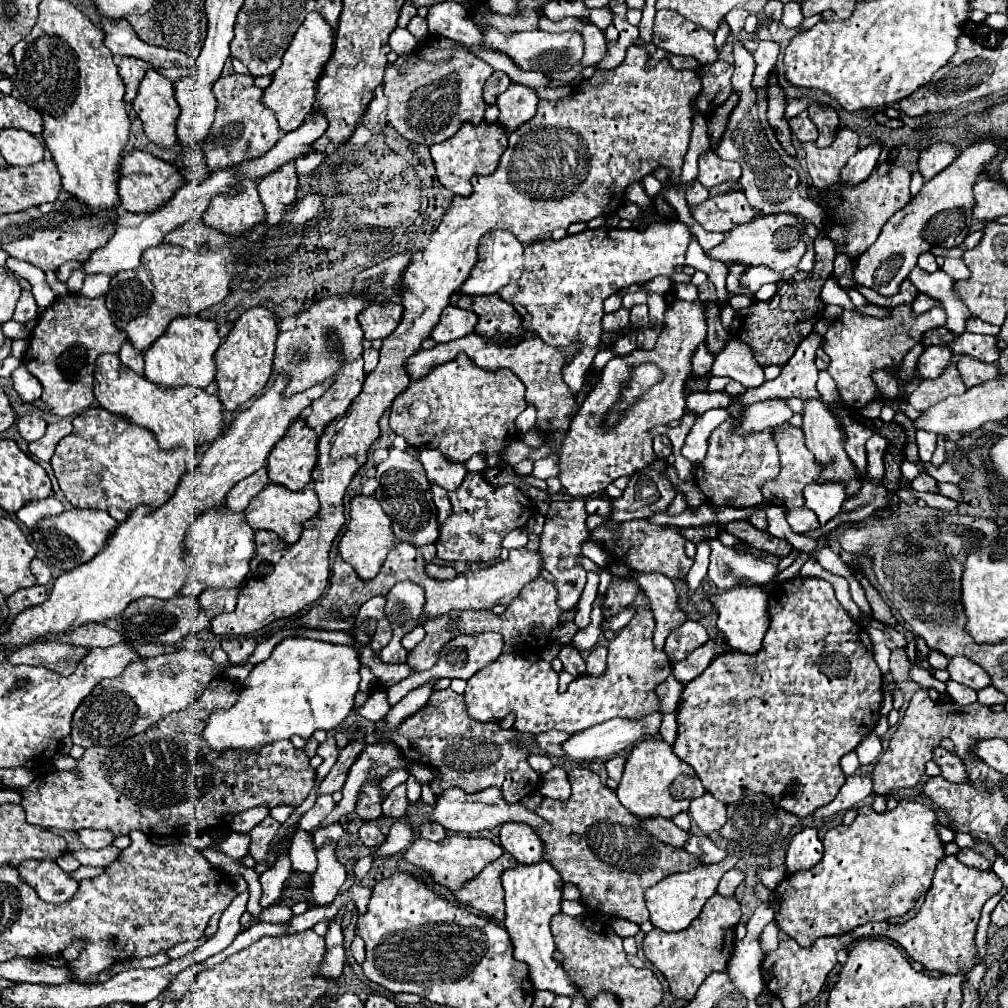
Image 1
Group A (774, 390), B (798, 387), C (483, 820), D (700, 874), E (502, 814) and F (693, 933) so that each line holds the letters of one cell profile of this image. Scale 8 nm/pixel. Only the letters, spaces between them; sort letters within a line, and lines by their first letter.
A B
C E
D
F

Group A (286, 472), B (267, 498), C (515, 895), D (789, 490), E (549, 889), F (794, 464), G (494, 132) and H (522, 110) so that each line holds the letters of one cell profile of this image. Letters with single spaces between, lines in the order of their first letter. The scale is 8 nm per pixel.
A
B
C E
D F
G
H

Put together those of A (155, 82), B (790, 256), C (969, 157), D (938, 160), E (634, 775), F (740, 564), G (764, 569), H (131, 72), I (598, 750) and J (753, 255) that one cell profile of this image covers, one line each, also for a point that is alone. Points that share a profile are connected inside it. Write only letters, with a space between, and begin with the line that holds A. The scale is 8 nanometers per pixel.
A
B J
C
D
E
F G
H
I

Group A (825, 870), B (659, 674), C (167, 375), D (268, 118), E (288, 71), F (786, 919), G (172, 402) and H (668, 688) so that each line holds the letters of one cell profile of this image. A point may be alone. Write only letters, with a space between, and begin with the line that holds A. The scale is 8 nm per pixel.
A F
B
C
D
E
G
H

